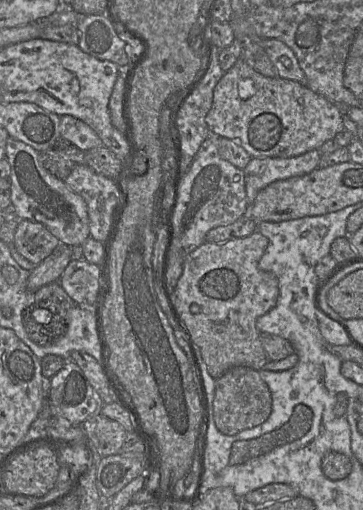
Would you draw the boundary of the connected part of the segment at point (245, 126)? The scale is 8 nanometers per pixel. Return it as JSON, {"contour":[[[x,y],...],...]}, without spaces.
{"contour":[[[241,57],[215,85],[212,106],[205,117],[211,134],[237,142],[252,158],[289,158],[319,149],[343,128],[343,109],[315,93],[307,85],[280,77],[266,77],[252,69]]]}

